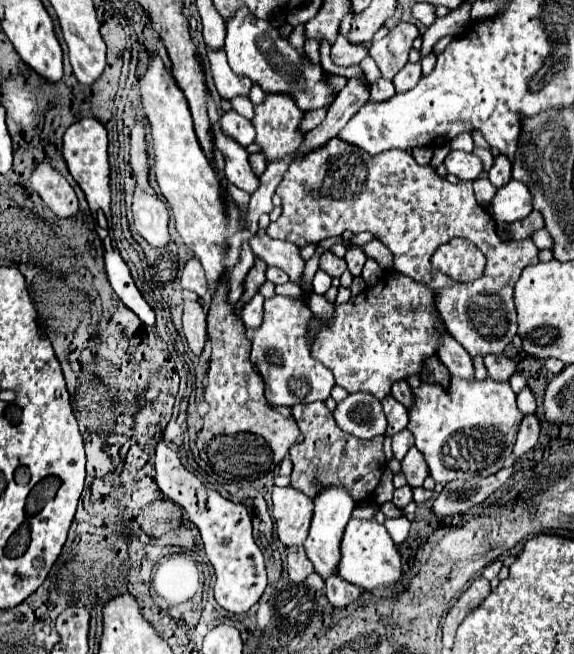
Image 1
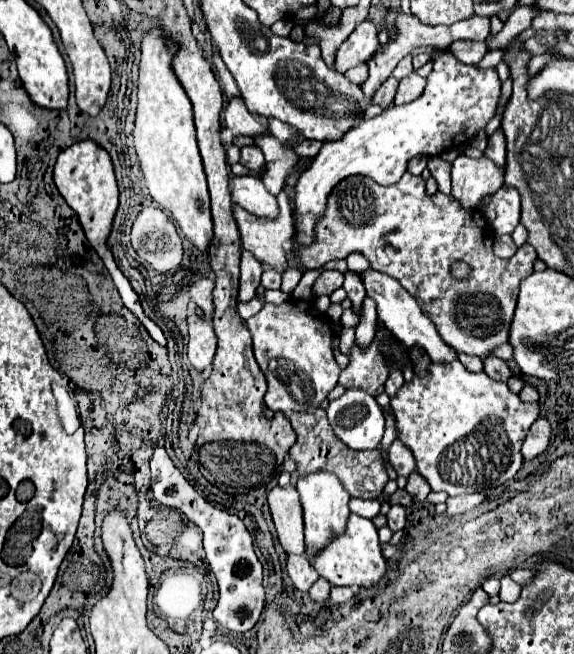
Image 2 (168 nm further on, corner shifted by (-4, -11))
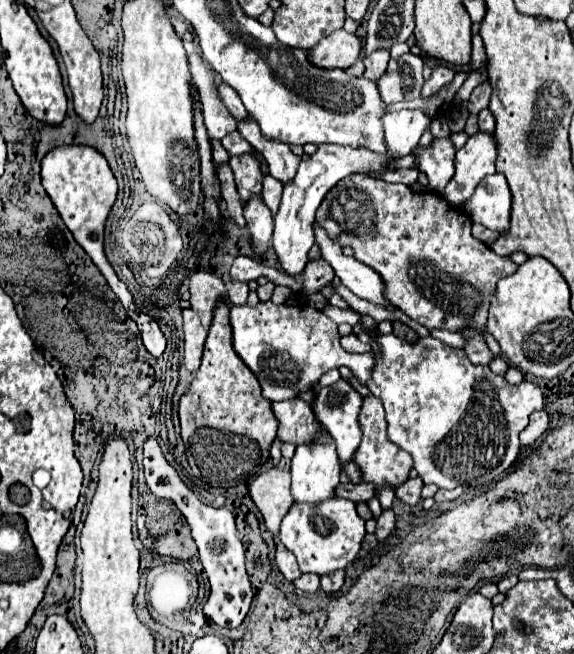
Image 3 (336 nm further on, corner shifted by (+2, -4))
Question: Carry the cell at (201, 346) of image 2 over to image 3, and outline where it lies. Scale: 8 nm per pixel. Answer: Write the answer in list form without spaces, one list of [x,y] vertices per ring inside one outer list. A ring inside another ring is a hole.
[[[191,308],[183,310],[183,320],[185,320],[185,368],[189,372],[197,372],[201,364],[207,330],[201,326],[197,312],[193,312]]]

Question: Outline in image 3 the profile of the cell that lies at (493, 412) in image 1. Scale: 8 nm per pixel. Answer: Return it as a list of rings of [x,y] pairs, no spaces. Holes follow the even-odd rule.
[[[379,334],[373,340],[381,350],[373,350],[373,380],[369,380],[367,388],[373,396],[381,398],[385,406],[387,436],[393,444],[411,454],[419,478],[425,484],[447,490],[453,490],[457,484],[477,486],[499,480],[519,454],[519,432],[527,426],[529,414],[543,408],[541,388],[527,380],[513,386],[503,376],[493,374],[489,366],[471,364],[461,348],[451,348],[433,336],[419,338],[413,344],[395,334]]]

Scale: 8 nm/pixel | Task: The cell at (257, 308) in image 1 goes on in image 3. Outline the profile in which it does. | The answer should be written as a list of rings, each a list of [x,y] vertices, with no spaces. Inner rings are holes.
[[[231,280],[231,286],[229,286],[229,298],[231,298],[233,306],[245,304],[245,302],[247,302],[247,294],[249,294],[249,288],[247,288],[245,282]]]

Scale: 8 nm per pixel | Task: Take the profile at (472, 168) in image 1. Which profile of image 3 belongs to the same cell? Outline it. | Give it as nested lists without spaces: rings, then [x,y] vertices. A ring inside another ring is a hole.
[[[479,130],[477,134],[469,136],[465,146],[457,150],[455,176],[441,192],[441,196],[457,208],[463,206],[465,200],[471,198],[479,180],[495,172],[495,158],[497,158],[497,140],[493,134]]]

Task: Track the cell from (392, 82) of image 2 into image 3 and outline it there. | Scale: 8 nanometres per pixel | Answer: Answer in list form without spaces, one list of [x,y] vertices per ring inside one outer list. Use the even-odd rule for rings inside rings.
[[[379,48],[377,52],[365,56],[365,60],[363,60],[363,64],[365,64],[365,74],[363,74],[363,76],[369,78],[369,80],[373,80],[373,82],[379,80],[381,74],[385,72],[387,62],[389,62],[389,50],[385,50],[385,48]]]

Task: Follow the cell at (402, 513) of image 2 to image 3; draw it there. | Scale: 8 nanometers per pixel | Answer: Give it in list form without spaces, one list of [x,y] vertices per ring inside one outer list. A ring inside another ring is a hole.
[[[383,510],[383,514],[377,518],[377,528],[375,528],[377,540],[385,540],[391,534],[393,526],[395,526],[395,514],[393,514],[393,510]]]

